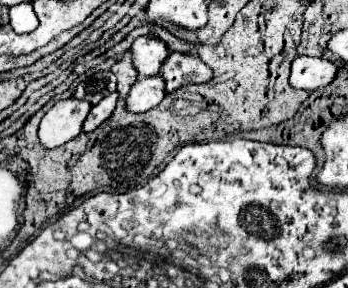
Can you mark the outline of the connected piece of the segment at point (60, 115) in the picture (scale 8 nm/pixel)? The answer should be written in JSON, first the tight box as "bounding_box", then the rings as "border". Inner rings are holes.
{"bounding_box":[39,97,91,149],"border":[[[73,97],[57,101],[39,123],[39,143],[45,149],[55,149],[75,139],[81,133],[89,109],[91,105],[87,101],[77,101]]]}

